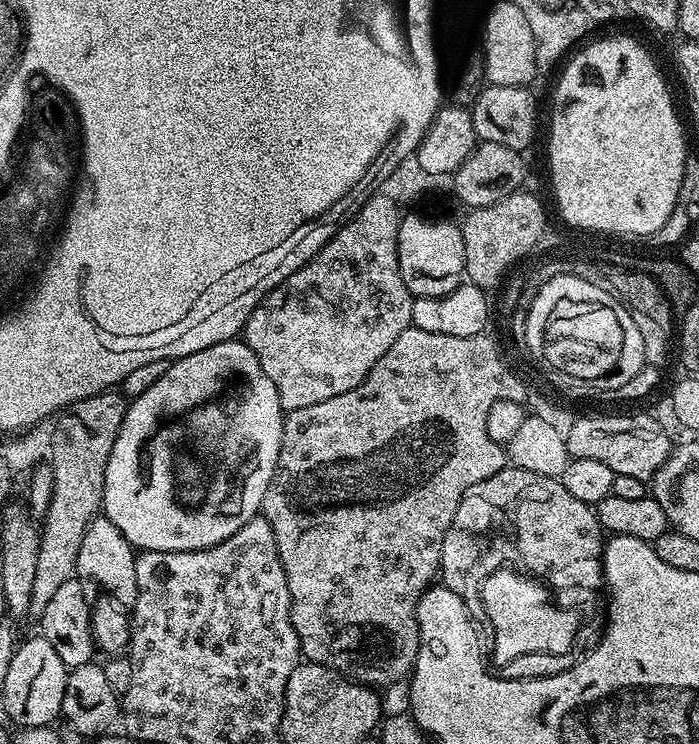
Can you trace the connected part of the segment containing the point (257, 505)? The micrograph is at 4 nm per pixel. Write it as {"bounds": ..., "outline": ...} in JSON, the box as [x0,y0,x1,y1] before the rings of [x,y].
{"bounds":[103,339,285,552],"outline":[[[243,339],[227,340],[210,346],[206,350],[198,350],[194,354],[171,361],[166,374],[162,374],[162,378],[158,378],[158,382],[154,382],[154,386],[150,386],[150,390],[146,390],[129,403],[126,418],[122,422],[122,426],[118,430],[118,438],[114,442],[114,450],[110,450],[110,462],[106,462],[103,515],[107,516],[110,522],[114,522],[114,526],[118,526],[118,530],[122,530],[122,534],[132,544],[133,549],[140,552],[202,550],[230,538],[230,534],[234,534],[234,530],[246,526],[246,522],[250,522],[261,511],[266,486],[270,486],[270,478],[274,478],[276,473],[285,415],[274,382],[270,382],[270,378],[266,378],[258,358],[248,349]]]}

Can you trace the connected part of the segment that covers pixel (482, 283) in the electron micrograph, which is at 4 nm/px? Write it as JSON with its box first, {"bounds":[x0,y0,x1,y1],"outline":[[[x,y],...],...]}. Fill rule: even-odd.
{"bounds":[462,191,542,290],"outline":[[[522,191],[511,192],[506,198],[494,202],[494,206],[474,208],[467,213],[468,217],[462,220],[464,233],[464,271],[467,279],[485,290],[493,290],[500,284],[500,279],[508,272],[508,267],[519,265],[520,254],[532,241],[536,240],[537,232],[540,232],[542,217],[536,201],[529,199]]]}

